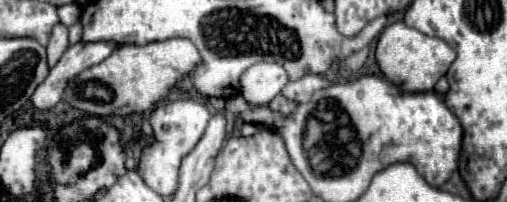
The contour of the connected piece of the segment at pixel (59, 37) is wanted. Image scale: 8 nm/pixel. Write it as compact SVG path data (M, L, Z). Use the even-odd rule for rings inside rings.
M57 23L53 27L49 43L47 43L47 59L49 59L51 67L59 61L59 57L65 53L65 49L67 49L67 27L63 23Z

